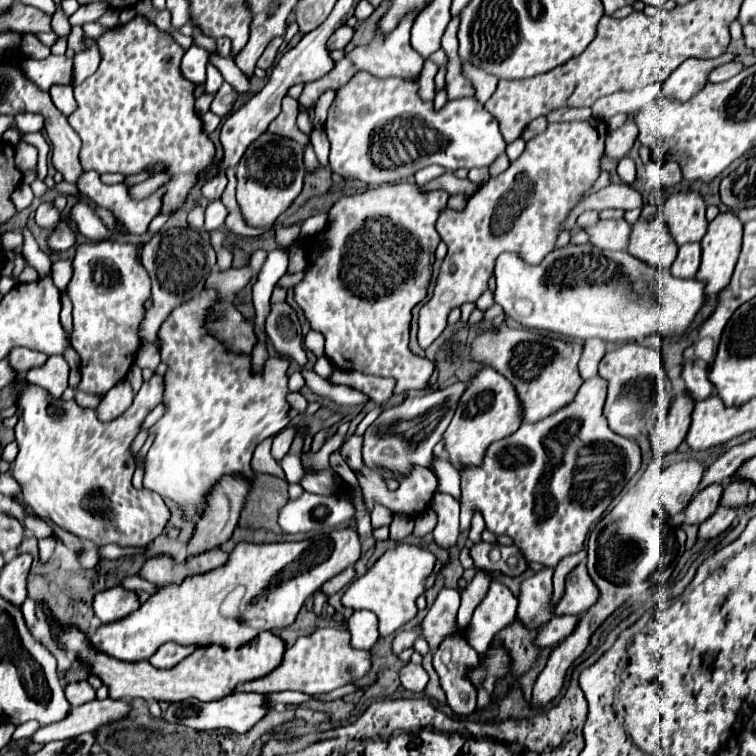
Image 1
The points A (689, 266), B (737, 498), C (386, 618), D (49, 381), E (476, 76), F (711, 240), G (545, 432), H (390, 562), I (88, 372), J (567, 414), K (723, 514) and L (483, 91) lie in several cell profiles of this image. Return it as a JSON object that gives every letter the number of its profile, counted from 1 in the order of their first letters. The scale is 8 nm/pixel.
{"A":1,"B":2,"C":3,"D":4,"E":5,"F":6,"G":7,"H":3,"I":8,"J":7,"K":9,"L":5}

